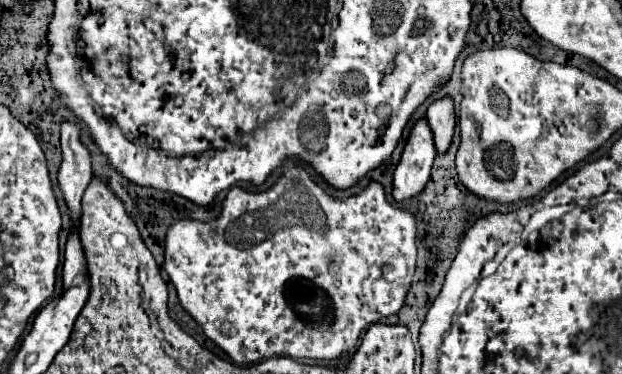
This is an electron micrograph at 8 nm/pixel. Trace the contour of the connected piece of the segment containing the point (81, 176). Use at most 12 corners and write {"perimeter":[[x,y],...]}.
{"perimeter":[[61,122],[59,186],[71,218],[93,176],[79,124]]}

